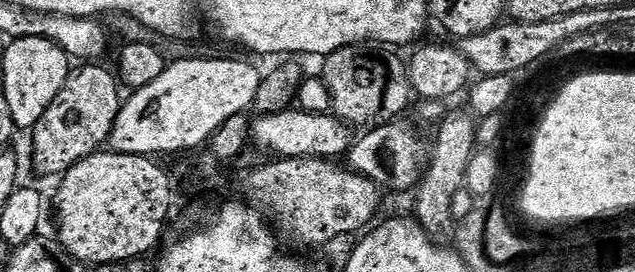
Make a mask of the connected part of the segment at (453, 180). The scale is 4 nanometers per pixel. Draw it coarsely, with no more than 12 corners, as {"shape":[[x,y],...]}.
{"shape":[[447,112],[418,182],[413,216],[451,244],[452,198],[466,184],[478,126]]}

